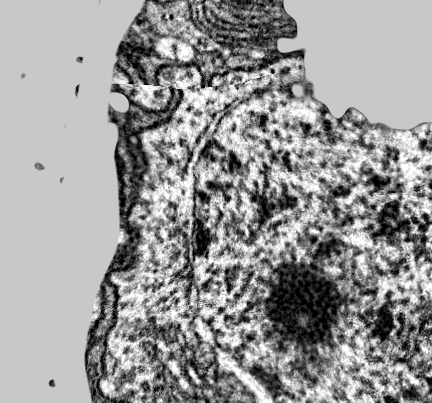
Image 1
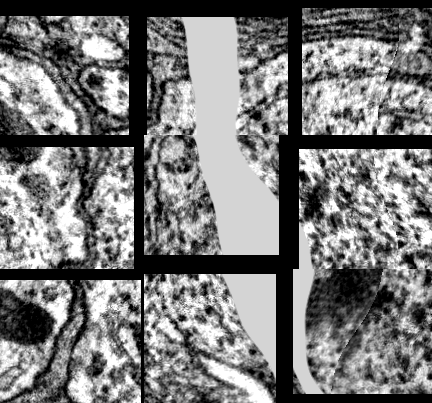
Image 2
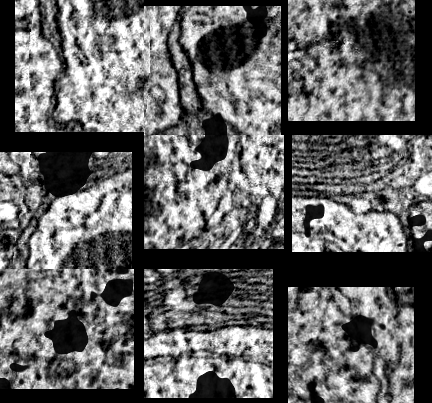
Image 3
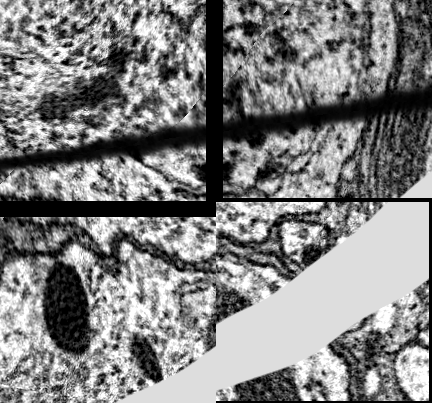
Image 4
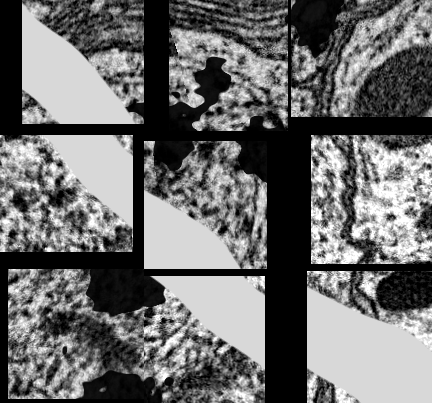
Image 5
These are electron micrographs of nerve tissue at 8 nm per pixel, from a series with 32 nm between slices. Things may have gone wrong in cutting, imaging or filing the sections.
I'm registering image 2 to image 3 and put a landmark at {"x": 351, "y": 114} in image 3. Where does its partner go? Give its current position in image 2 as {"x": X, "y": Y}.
{"x": 359, "y": 383}

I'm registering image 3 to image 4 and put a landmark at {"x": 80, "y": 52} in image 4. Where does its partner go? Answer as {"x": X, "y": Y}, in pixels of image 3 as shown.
{"x": 319, "y": 79}

